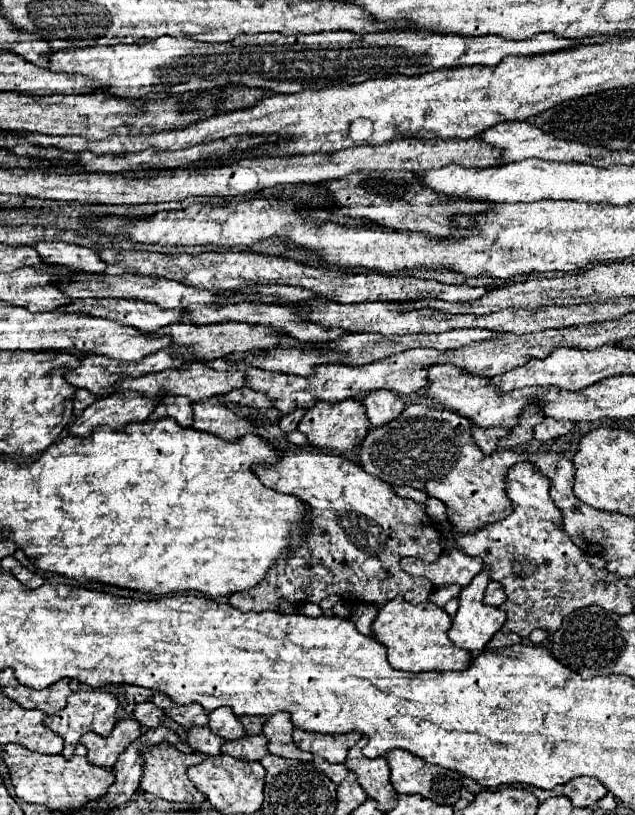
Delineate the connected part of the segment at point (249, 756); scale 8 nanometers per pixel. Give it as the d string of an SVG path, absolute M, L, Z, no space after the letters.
M246 735L236 741L226 741L222 745L224 755L232 755L244 761L260 761L268 753L268 739L266 735Z

